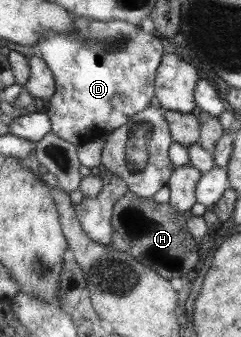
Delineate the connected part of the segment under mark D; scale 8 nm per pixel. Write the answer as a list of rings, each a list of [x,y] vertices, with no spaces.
[[[73,16],[73,23],[74,29],[71,27],[71,32],[61,33],[51,31],[46,35],[43,35],[41,40],[36,42],[34,48],[35,52],[43,59],[43,62],[47,65],[47,68],[54,76],[54,92],[45,102],[47,110],[44,112],[50,119],[50,132],[56,134],[59,138],[65,140],[65,142],[69,142],[69,144],[78,147],[79,145],[88,143],[92,139],[97,138],[102,133],[118,129],[120,126],[125,125],[135,113],[141,113],[142,110],[149,107],[149,102],[151,102],[151,98],[154,97],[154,78],[156,77],[155,68],[158,68],[160,65],[159,60],[162,60],[163,50],[161,50],[161,42],[157,40],[156,36],[153,36],[151,33],[145,34],[145,32],[141,32],[141,30],[137,28],[137,25],[124,20],[103,22],[92,18],[75,18],[75,16]]]

